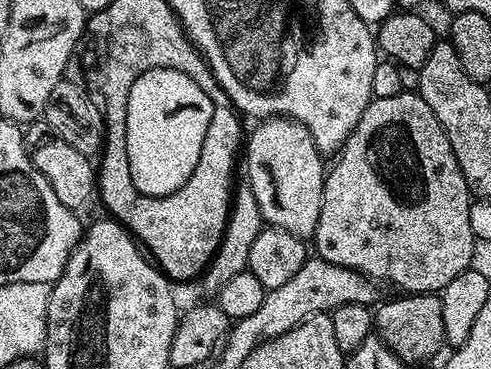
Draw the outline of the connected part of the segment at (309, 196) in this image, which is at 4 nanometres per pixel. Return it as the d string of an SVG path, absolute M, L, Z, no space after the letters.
M274 117L258 122L256 126L257 128L250 135L248 132L247 142L243 147L243 167L245 163L245 171L249 174L247 186L255 193L255 201L259 201L261 218L268 226L283 229L296 239L312 240L315 225L319 225L319 209L325 188L327 167L326 164L321 164L323 156L318 151L309 130L293 119Z

